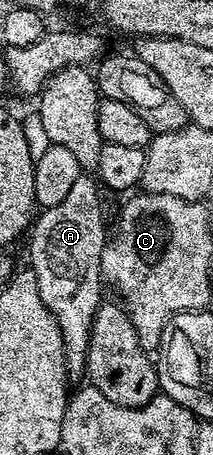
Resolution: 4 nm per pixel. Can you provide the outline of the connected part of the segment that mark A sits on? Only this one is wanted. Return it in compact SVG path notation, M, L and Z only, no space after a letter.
M80 176L77 184L73 184L71 191L65 195L65 200L56 206L46 207L34 219L29 230L29 269L37 276L37 292L41 300L45 300L45 308L53 312L57 328L61 328L67 377L71 380L84 377L89 336L105 291L101 256L109 241L109 230L107 234L107 222L103 219L103 202L99 199L98 189L100 187L94 177Z

